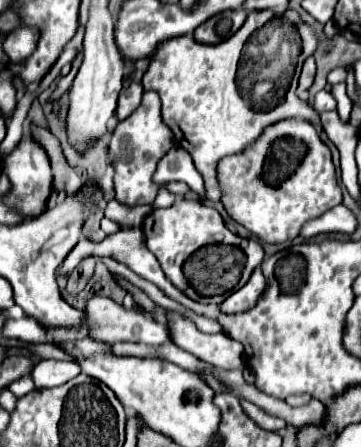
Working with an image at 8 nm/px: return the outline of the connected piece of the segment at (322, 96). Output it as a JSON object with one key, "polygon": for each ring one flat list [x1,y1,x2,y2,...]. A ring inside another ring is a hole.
{"polygon":[[319,91,315,97,315,111,321,113,321,111,333,111,333,109,337,109,335,97,327,91]]}

